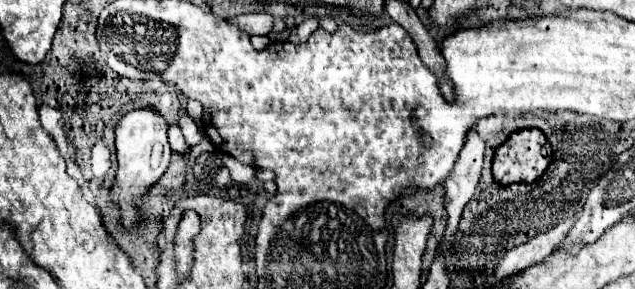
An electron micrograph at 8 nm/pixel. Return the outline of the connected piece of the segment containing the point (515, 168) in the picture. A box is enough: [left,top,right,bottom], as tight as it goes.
[492,129,552,185]

